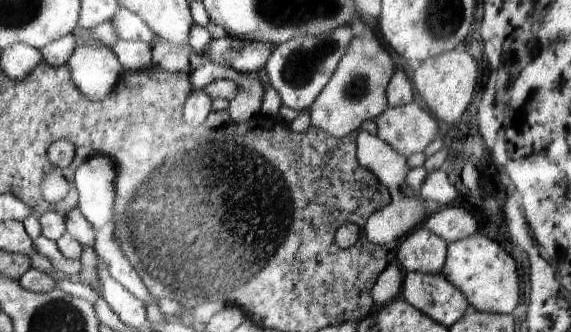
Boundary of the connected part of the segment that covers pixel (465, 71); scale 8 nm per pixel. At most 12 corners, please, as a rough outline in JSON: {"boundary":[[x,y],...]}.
{"boundary":[[453,49],[422,61],[414,87],[454,125],[478,83],[476,61]]}

